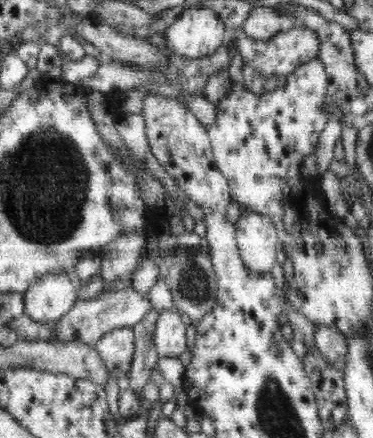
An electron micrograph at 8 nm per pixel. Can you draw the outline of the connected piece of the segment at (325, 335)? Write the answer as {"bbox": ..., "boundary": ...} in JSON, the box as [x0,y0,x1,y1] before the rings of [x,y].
{"bbox":[314,324,347,372],"boundary":[[[320,324],[314,326],[314,339],[325,360],[342,372],[347,350],[345,335],[335,325]]]}

